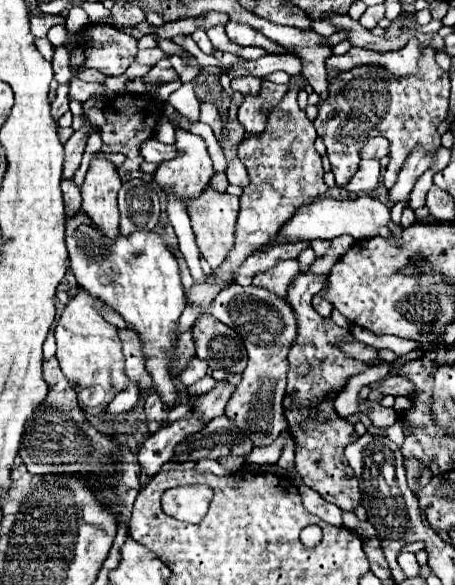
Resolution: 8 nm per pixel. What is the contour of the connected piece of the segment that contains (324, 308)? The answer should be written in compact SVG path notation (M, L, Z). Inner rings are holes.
M316 296L316 298L312 298L312 306L314 306L314 310L316 310L322 318L330 318L330 316L332 316L332 304L330 304L328 300Z

